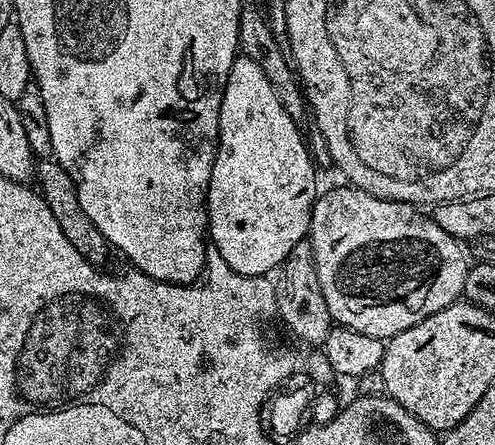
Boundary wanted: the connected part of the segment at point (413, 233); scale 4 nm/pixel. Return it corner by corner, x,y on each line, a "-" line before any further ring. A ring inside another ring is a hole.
343,186
344,188
332,188
328,193
317,195
316,204
312,207
312,226
310,229
310,239
314,250
314,260
318,282
320,283
322,294
326,300
326,306
330,306
330,314
337,325
358,330
358,334
370,334
374,338
385,342
392,337
402,334
402,330
410,330
418,322
430,318
430,314
438,314
446,306
457,303
463,297
466,274
470,267
470,260
464,257
461,241
455,240
442,226
438,226
432,221
431,215
424,216
419,207
415,204
403,204
400,200
383,200
377,196
366,194
360,188

